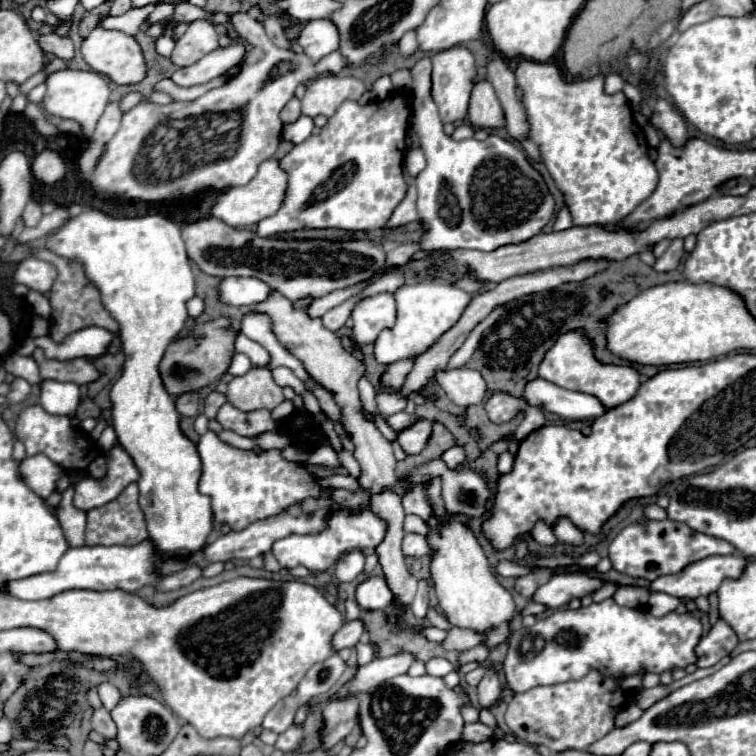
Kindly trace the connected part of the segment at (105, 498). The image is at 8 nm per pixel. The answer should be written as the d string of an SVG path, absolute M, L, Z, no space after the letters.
M112 447L106 453L108 473L102 481L92 477L82 477L74 487L74 507L82 511L90 511L94 507L102 507L116 499L126 485L138 481L140 473L132 463L130 455L122 447Z

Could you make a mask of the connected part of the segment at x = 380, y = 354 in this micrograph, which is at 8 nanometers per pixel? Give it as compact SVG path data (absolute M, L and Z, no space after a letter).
M420 281L420 283L404 283L396 293L396 307L398 307L398 317L396 325L390 329L384 329L376 343L374 343L374 355L376 361L382 365L396 363L402 357L416 357L422 351L426 351L444 331L448 331L462 315L466 305L470 303L472 295L456 287L454 283L444 283L444 281Z

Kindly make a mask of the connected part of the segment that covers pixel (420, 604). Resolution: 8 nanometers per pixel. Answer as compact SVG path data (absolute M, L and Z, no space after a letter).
M420 579L418 581L418 593L416 593L414 603L412 603L412 611L418 619L424 619L426 609L428 609L428 583L424 583L424 579Z

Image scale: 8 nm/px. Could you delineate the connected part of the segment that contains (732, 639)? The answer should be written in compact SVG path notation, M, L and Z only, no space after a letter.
M718 619L716 625L710 629L710 633L706 637L702 637L696 647L696 653L700 657L698 667L716 665L722 657L730 655L732 647L736 647L736 645L738 645L738 637L732 631L732 627L728 627L728 623L724 623L724 619Z

